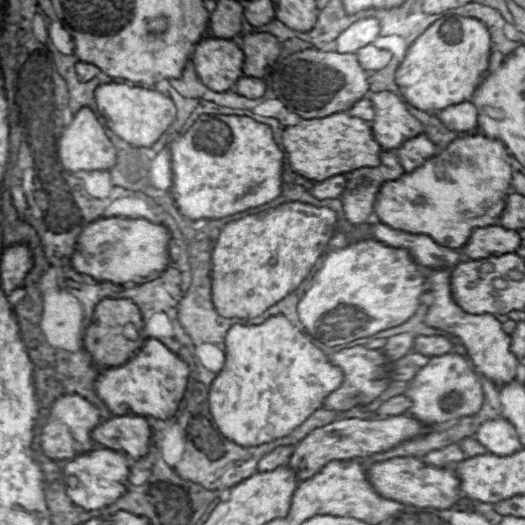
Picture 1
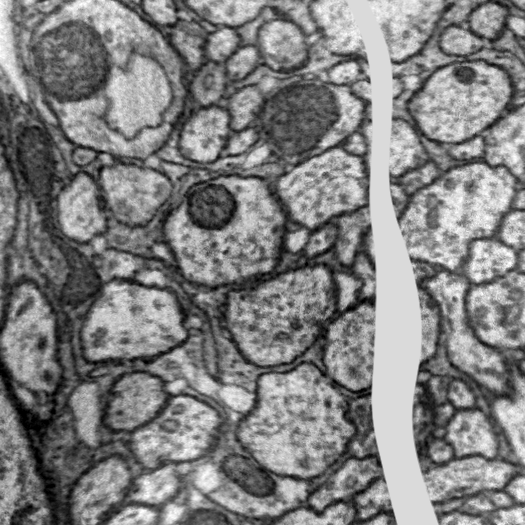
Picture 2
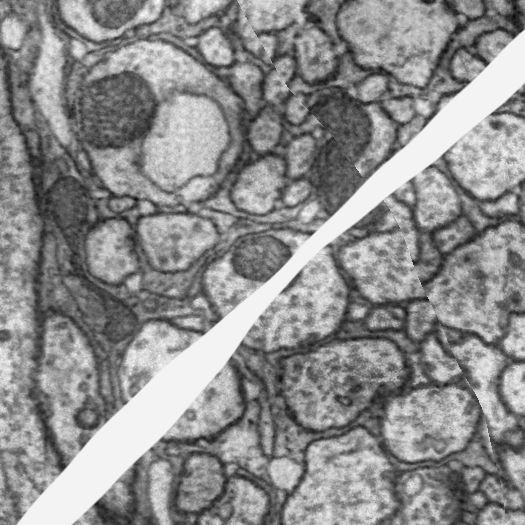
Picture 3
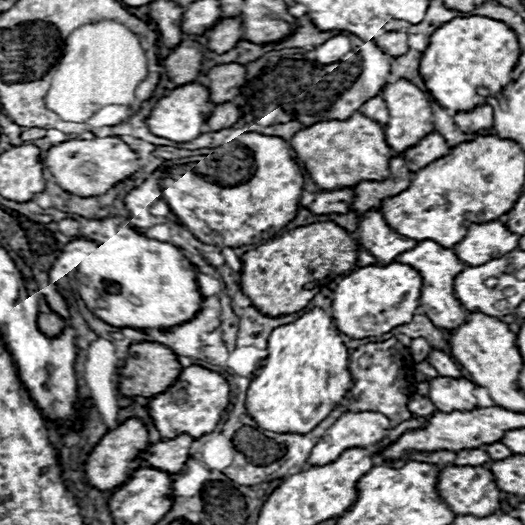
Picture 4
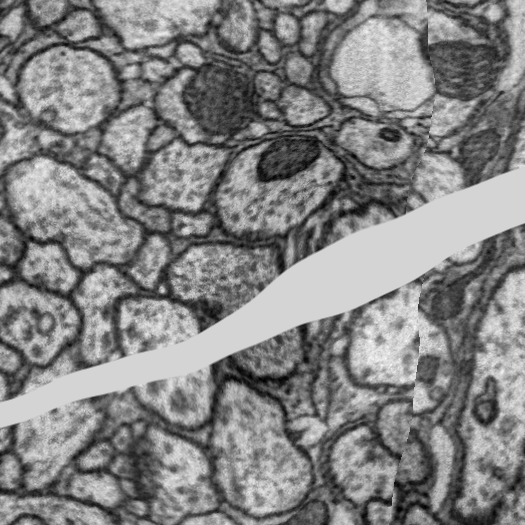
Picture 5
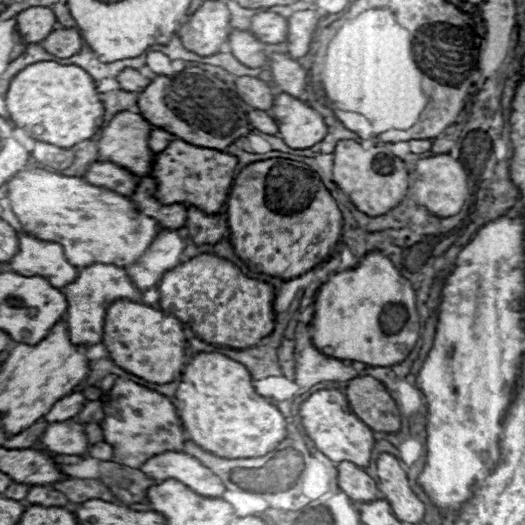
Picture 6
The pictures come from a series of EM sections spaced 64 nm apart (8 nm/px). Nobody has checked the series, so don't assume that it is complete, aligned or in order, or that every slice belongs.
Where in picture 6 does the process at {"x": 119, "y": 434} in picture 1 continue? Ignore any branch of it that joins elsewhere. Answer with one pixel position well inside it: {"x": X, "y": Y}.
{"x": 353, "y": 482}

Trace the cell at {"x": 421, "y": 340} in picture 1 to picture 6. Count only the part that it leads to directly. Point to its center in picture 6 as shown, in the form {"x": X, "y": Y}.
{"x": 68, "y": 407}

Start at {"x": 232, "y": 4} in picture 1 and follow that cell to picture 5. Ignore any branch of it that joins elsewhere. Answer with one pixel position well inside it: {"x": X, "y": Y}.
{"x": 299, "y": 70}

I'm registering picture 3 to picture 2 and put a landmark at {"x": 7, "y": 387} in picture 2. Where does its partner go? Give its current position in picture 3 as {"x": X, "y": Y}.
{"x": 49, "y": 426}

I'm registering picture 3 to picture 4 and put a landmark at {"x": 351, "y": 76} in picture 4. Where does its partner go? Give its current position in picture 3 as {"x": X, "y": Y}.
{"x": 361, "y": 140}

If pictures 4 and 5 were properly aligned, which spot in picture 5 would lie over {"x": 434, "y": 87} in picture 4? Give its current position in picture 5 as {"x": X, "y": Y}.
{"x": 102, "y": 114}

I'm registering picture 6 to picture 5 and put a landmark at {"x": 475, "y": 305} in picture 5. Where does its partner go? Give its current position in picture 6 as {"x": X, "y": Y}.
{"x": 446, "y": 264}

